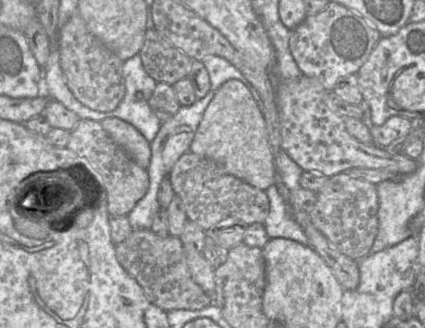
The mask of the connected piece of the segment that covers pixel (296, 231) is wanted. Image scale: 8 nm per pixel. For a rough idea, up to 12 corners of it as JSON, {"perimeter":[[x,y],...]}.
{"perimeter":[[278,185],[265,192],[270,211],[263,225],[269,238],[309,245]]}

